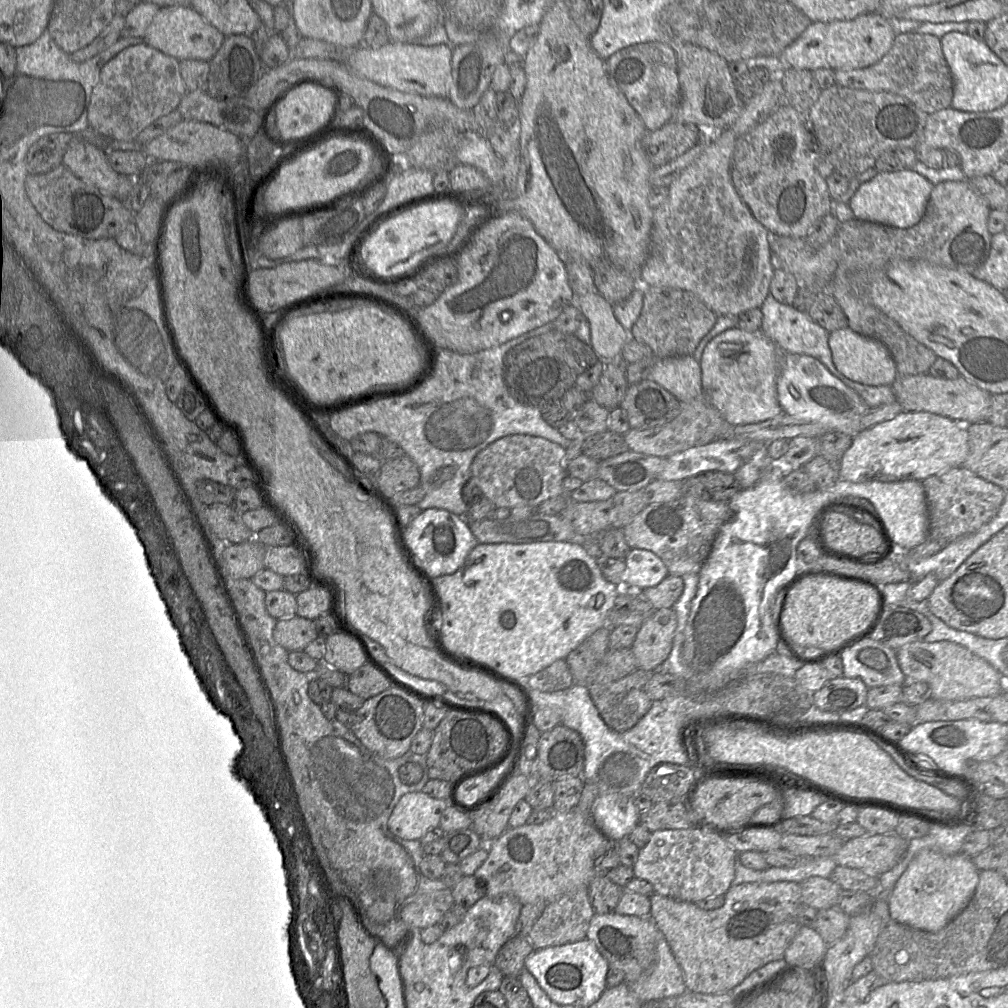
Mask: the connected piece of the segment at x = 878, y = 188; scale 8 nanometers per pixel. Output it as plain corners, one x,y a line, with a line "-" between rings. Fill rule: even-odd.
911,169
879,172
860,185
848,204
854,213
854,219
910,228
922,219
933,186
929,180

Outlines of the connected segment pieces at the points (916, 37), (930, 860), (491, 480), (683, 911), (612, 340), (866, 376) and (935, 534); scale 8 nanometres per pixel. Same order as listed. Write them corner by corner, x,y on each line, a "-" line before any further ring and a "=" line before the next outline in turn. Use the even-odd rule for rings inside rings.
916,32
897,34
891,49
880,61
860,69
837,69
835,82
843,87
903,96
929,115
949,108
953,98
953,76
944,58
940,39
=
924,849
911,860
888,896
890,918
918,930
938,932
967,907
976,891
979,875
971,857
948,856
=
508,435
480,451
471,464
471,479
480,487
484,497
498,508
519,505
538,506
542,502
566,493
563,480
566,449
543,437
=
754,882
731,886
722,907
703,910
695,903
653,893
649,917
667,940
684,974
688,991
724,994
769,962
784,958
799,928
797,908
801,886
797,882
=
597,291
576,296
575,304
590,323
591,346
599,360
620,358
630,333
616,319
613,305
=
848,327
831,332
828,344
837,370
852,381
869,386
884,386
892,385
899,376
890,351
875,338
856,333
=
950,468
922,481
926,495
929,538
946,539
949,543
973,533
988,523
1002,505
1006,491
984,480
969,469

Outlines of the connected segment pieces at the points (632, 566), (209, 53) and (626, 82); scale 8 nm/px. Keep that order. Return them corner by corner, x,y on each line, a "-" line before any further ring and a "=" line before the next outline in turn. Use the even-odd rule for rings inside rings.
631,548
625,557
624,586
642,591
658,585
669,572
660,557
646,549
=
191,6
159,7
142,42
177,60
193,59
209,61
223,42
224,35
209,24
=
645,42
623,48
605,60
609,78
624,94
641,118
647,131
672,120
681,98
678,66
674,49
660,42

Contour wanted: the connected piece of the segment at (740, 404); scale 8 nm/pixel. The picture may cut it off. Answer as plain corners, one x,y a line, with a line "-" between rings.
735,327
722,332
707,344
700,361
704,396
733,426
778,416
783,412
777,398
781,357
779,347
761,331
748,332

